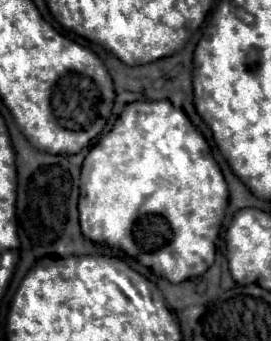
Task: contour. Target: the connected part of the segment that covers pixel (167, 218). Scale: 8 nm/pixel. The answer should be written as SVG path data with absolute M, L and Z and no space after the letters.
M159 100L159 102L131 102L123 108L121 116L117 118L115 126L89 150L89 154L85 156L85 162L81 166L81 188L79 188L79 222L81 222L81 232L83 236L87 236L93 242L107 242L109 246L121 248L125 250L129 256L137 258L143 266L151 268L155 274L167 278L169 282L183 282L187 278L193 276L201 276L207 272L207 268L214 263L215 260L215 238L219 234L221 220L225 214L225 206L227 206L227 182L211 154L209 144L205 142L205 138L197 132L197 128L189 122L189 118L185 116L185 112L181 108L175 108L169 100Z

